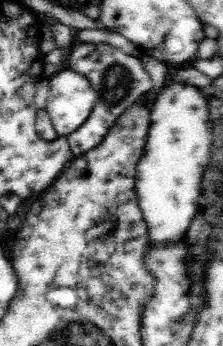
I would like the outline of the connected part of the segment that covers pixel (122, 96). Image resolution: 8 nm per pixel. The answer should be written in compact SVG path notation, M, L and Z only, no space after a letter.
M91 43L77 44L66 56L65 64L67 67L88 77L98 94L98 100L86 122L67 136L71 153L76 159L92 150L102 140L115 118L118 118L128 105L134 104L134 102L138 102L141 98L150 94L154 86L146 69L139 67L136 71L132 69L127 71L124 67L111 63L113 58L110 56L104 54L102 57L101 60L98 60Z

